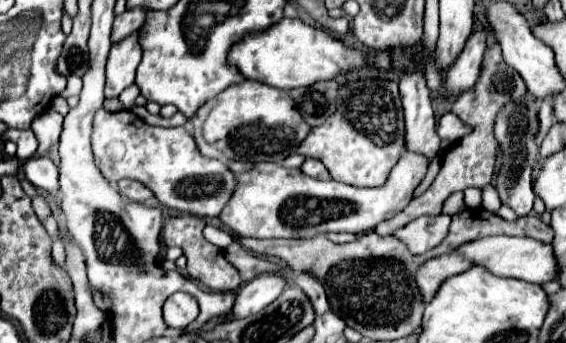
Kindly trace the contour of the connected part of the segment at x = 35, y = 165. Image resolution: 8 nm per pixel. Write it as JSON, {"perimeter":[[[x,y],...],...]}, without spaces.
{"perimeter":[[[33,156],[33,158],[29,158],[27,164],[23,164],[23,172],[29,178],[29,182],[33,178],[37,188],[45,188],[55,200],[59,200],[57,198],[57,190],[59,190],[57,166],[47,156]]]}

